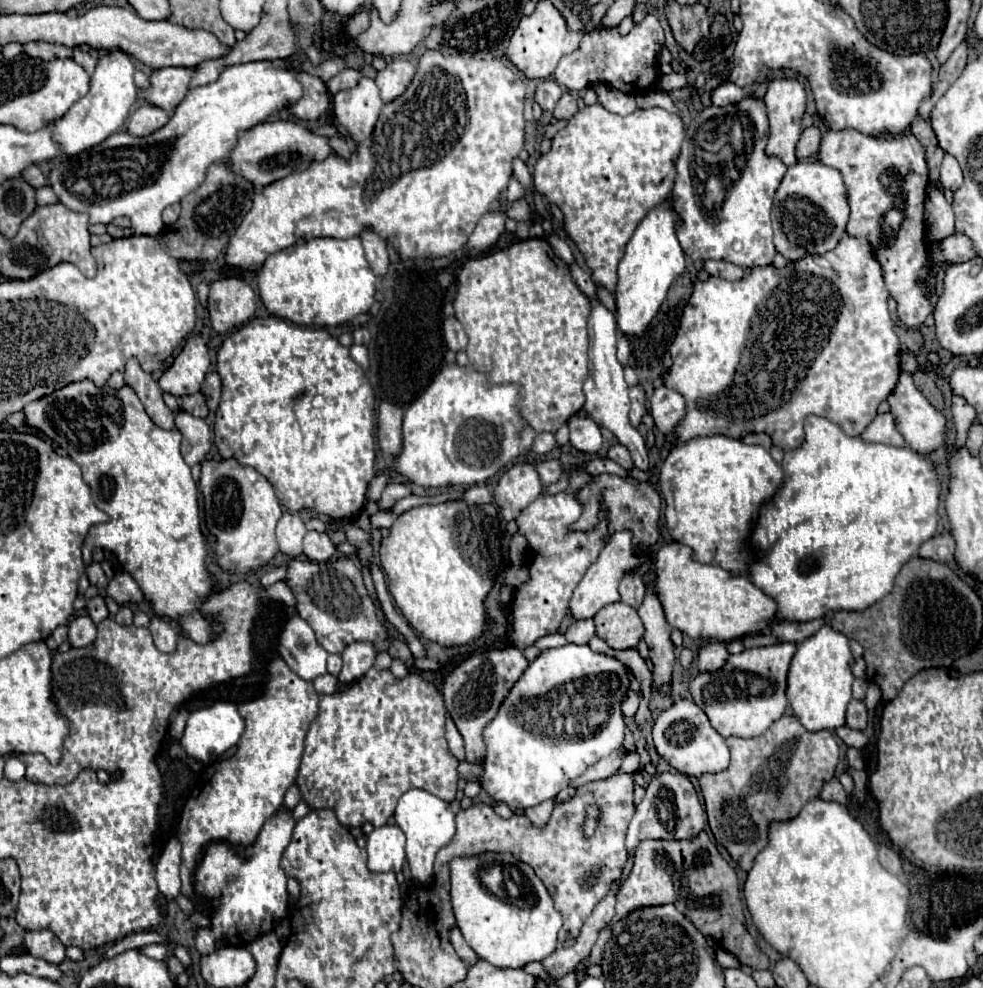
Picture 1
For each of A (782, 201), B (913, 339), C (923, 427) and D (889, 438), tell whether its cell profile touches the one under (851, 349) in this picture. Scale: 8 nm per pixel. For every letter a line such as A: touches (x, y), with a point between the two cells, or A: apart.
A: touches (820, 254)
B: touches (898, 336)
C: touches (894, 385)
D: touches (868, 425)

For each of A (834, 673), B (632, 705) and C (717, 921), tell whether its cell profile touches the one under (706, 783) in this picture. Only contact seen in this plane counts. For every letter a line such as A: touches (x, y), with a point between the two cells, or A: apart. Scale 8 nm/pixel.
A: touches (808, 729)
B: apart
C: touches (711, 836)

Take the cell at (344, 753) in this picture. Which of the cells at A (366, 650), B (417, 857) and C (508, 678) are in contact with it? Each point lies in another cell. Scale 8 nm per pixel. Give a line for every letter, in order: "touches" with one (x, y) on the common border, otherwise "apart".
A: touches (357, 678)
B: touches (424, 790)
C: touches (443, 700)

